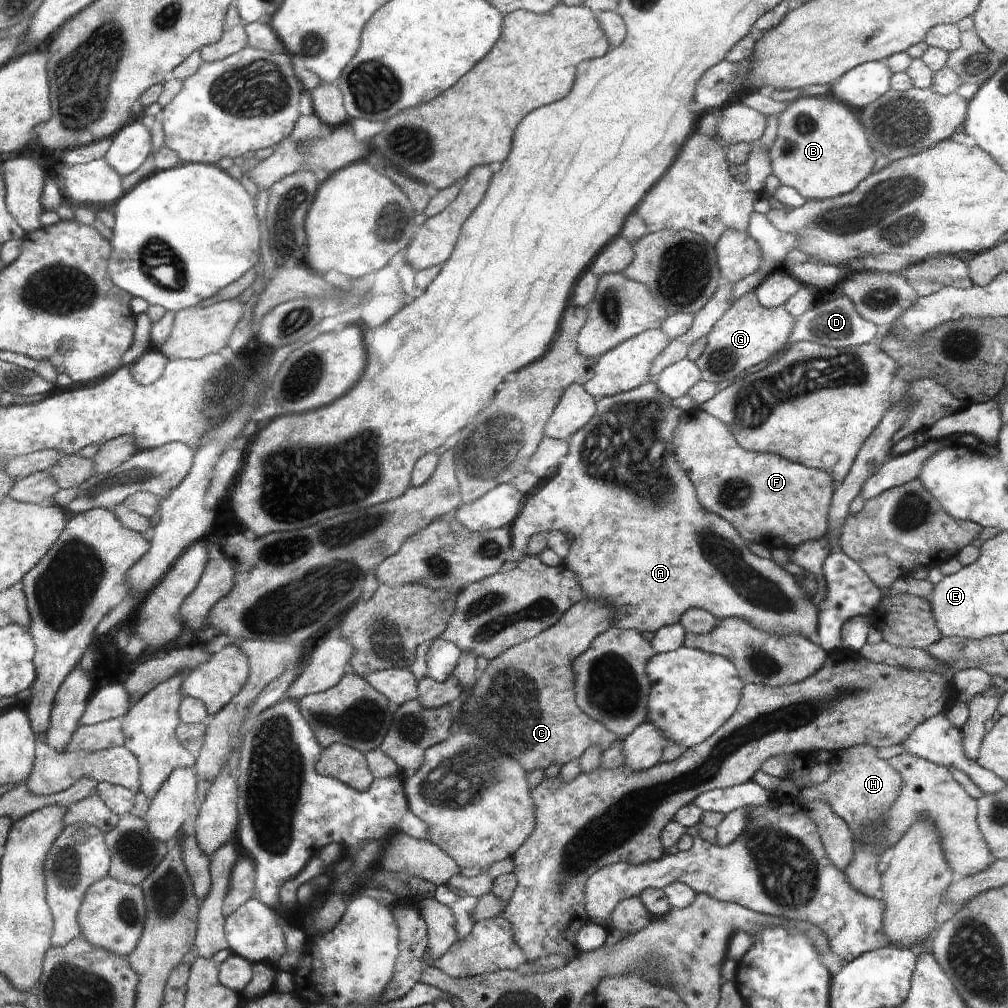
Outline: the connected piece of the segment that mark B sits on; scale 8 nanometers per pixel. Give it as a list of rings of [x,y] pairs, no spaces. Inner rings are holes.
[[[802,96],[790,102],[777,116],[777,136],[768,154],[772,173],[781,185],[795,188],[805,199],[831,199],[850,193],[866,176],[872,174],[876,152],[872,150],[864,128],[850,107],[829,96]]]

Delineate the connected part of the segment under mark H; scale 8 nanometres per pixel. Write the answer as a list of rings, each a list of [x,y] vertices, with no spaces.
[[[860,744],[831,751],[829,762],[832,765],[832,774],[830,774],[830,778],[807,790],[807,793],[812,795],[822,794],[834,812],[847,822],[853,837],[854,858],[852,858],[850,866],[844,868],[844,872],[847,874],[852,888],[856,888],[858,892],[864,892],[868,896],[880,893],[884,865],[892,855],[890,851],[894,845],[892,847],[884,846],[884,850],[880,850],[876,842],[878,842],[878,838],[882,838],[880,834],[886,832],[886,836],[888,836],[888,824],[884,824],[884,818],[890,812],[890,808],[894,806],[902,784],[900,774],[888,764],[887,760],[881,758],[878,752],[878,747],[870,744]]]

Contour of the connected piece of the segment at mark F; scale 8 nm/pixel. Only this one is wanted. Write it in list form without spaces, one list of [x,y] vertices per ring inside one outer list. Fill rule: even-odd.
[[[700,408],[683,412],[672,440],[676,448],[676,460],[680,460],[679,464],[695,485],[700,504],[727,520],[748,544],[762,543],[770,550],[796,548],[808,540],[818,540],[827,534],[828,512],[831,511],[832,495],[835,494],[837,485],[831,473],[796,461],[784,460],[774,454],[748,452],[736,444],[723,421]]]

